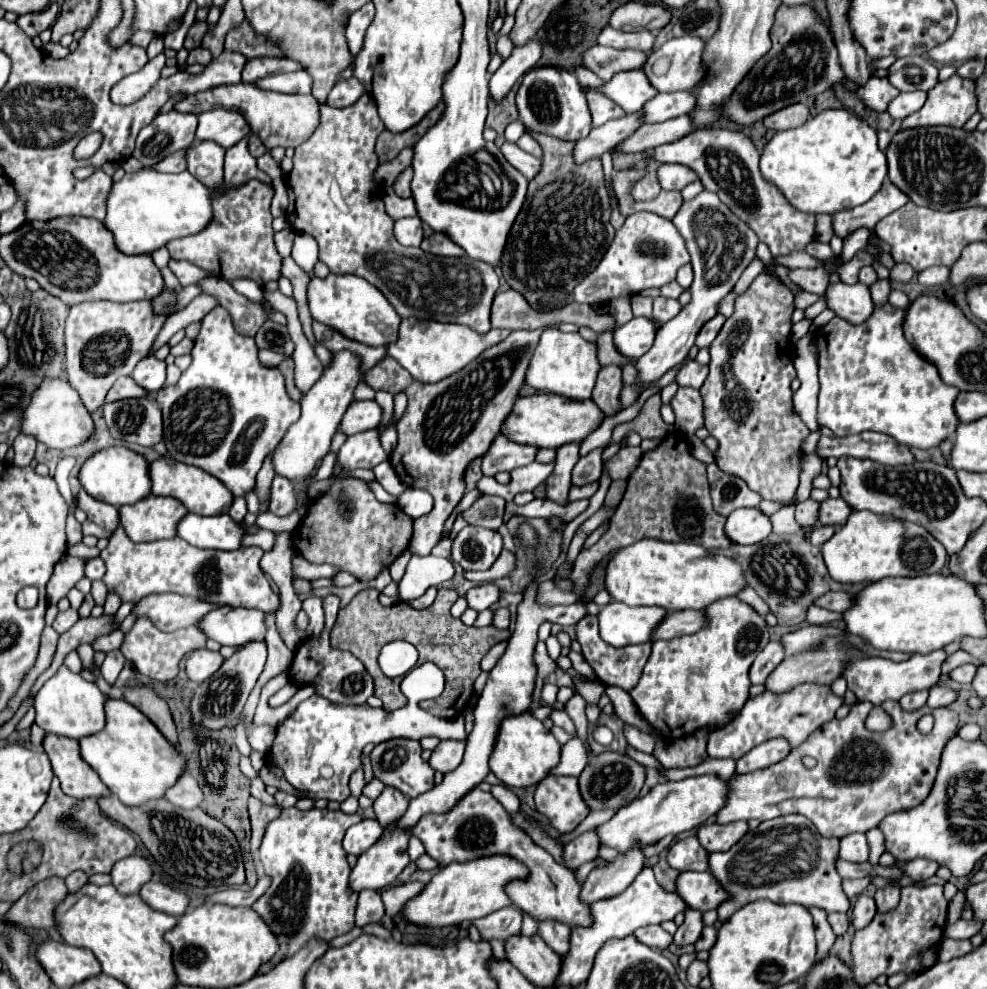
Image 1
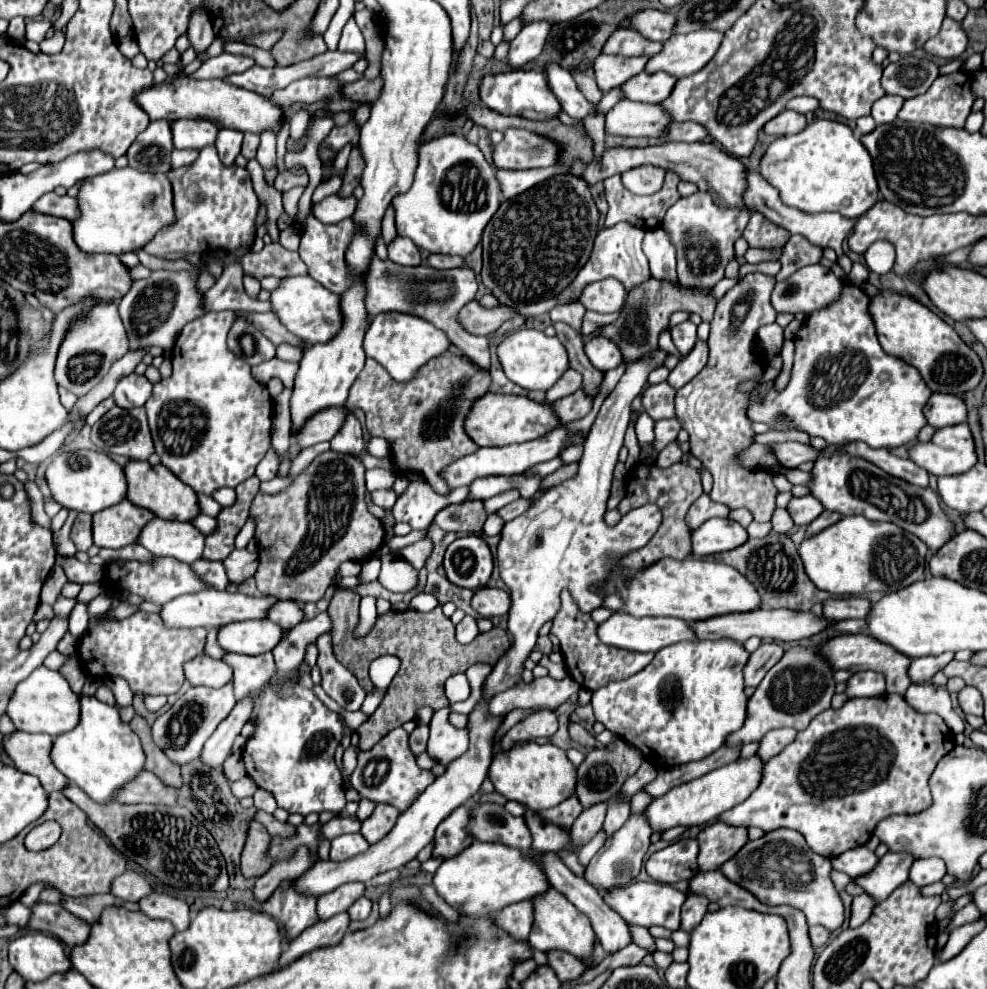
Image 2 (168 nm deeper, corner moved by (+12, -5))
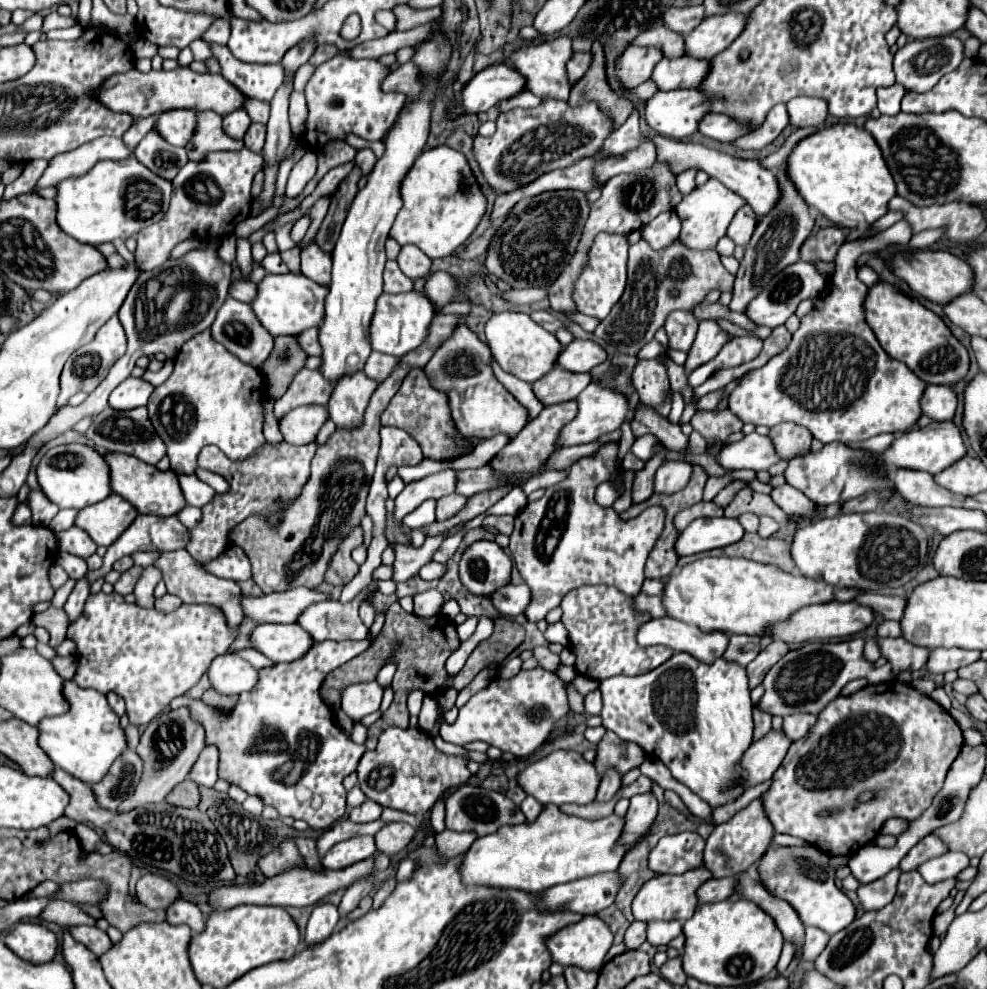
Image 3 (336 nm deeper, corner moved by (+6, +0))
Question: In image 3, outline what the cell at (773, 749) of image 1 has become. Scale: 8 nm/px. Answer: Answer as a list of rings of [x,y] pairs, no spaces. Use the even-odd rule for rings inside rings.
[[[806,714],[786,716],[784,724],[782,724],[782,732],[786,734],[788,740],[796,742],[808,734],[808,730],[814,726],[814,722],[816,722],[816,716],[806,716]]]

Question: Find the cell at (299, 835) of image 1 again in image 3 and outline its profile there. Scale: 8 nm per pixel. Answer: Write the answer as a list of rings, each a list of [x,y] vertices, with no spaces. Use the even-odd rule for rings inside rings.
[[[366,800],[362,806],[358,806],[358,808],[352,808],[352,812],[350,812],[350,820],[352,822],[374,822],[374,820],[378,820],[380,818],[380,814],[382,814],[382,806],[380,804],[376,804],[374,800]]]

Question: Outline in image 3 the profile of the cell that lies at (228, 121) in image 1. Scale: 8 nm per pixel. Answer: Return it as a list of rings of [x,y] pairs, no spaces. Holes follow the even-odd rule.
[[[174,110],[174,112],[162,112],[156,120],[158,132],[162,132],[164,140],[168,140],[174,146],[186,146],[198,128],[198,118],[194,110]]]

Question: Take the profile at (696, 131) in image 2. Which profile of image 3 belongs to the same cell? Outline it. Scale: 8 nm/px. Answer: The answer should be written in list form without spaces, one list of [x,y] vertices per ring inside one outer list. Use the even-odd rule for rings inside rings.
[[[708,114],[700,120],[698,132],[708,138],[714,138],[718,142],[730,142],[730,140],[742,136],[742,128],[738,128],[738,124],[734,124],[734,120],[730,120],[730,116],[714,116],[714,114]]]

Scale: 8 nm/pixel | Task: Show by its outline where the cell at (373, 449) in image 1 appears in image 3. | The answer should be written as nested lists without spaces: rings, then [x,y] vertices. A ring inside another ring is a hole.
[[[356,372],[356,376],[344,376],[342,380],[338,380],[328,402],[330,420],[336,424],[336,428],[360,428],[364,424],[364,412],[374,390],[374,380],[366,378],[364,372]]]

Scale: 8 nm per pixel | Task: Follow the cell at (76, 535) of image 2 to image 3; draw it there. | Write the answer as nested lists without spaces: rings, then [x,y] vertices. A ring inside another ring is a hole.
[[[72,526],[64,532],[58,532],[56,538],[58,538],[60,550],[64,550],[64,552],[74,552],[76,556],[82,556],[82,558],[88,558],[96,552],[94,540],[90,540],[90,536],[82,528]]]

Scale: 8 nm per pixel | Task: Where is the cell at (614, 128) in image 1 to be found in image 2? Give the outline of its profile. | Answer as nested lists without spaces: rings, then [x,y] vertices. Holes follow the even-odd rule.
[[[620,101],[608,111],[606,131],[628,137],[660,139],[668,133],[672,115],[662,105],[644,105],[638,101]]]

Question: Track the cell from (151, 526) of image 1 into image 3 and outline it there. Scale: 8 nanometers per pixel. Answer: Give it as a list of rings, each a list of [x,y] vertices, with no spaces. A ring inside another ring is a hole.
[[[112,494],[94,506],[82,508],[74,524],[86,530],[98,546],[110,546],[136,520],[136,516],[138,510],[132,504],[122,496]]]

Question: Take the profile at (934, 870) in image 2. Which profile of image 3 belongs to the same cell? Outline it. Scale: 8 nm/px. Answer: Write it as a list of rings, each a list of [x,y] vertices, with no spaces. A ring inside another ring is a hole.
[[[946,852],[938,858],[928,860],[926,864],[920,864],[918,872],[928,884],[936,884],[946,878],[954,878],[966,866],[968,866],[968,856],[962,856],[962,852]]]

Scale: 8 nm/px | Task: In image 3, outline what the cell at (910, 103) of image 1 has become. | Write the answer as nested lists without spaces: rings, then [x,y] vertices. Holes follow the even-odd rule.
[[[892,84],[886,88],[878,88],[876,94],[878,94],[878,110],[882,114],[894,116],[900,112],[900,102],[902,102],[906,90],[900,84]]]

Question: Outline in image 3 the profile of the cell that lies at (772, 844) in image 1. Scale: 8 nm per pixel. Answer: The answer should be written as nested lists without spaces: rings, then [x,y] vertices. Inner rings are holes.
[[[770,846],[756,864],[758,880],[770,894],[790,902],[806,926],[816,926],[830,936],[844,930],[856,916],[850,898],[836,886],[830,856],[812,846]]]

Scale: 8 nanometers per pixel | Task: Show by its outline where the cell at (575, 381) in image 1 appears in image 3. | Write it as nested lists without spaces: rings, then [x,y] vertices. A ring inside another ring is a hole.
[[[500,312],[494,314],[488,324],[486,324],[486,340],[488,346],[492,350],[492,356],[498,360],[498,364],[514,374],[516,378],[534,384],[536,380],[540,380],[542,376],[546,376],[558,362],[560,352],[564,350],[564,346],[558,342],[558,338],[544,330],[540,324],[536,324],[528,314],[522,312]]]

